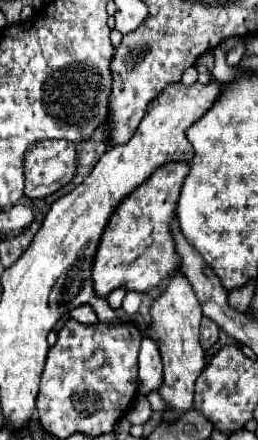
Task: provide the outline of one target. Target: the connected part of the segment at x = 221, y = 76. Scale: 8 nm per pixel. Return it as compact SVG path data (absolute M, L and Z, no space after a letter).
M220 46L212 49L214 54L214 67L212 76L215 80L220 82L228 82L240 77L240 69L236 67L229 67L226 63L226 53Z

